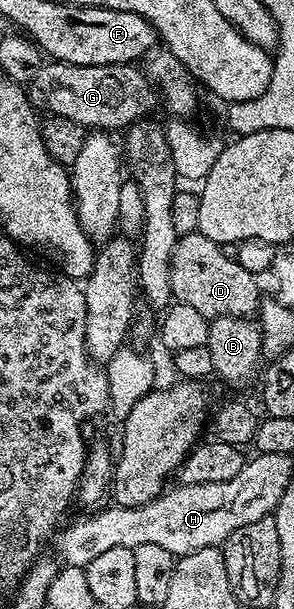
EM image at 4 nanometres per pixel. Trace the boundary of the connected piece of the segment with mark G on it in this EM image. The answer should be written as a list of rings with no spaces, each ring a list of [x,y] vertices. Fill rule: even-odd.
[[[49,60],[27,84],[29,101],[38,111],[61,120],[75,120],[93,132],[124,131],[135,122],[148,119],[159,106],[159,91],[144,69],[123,66],[84,66]]]

